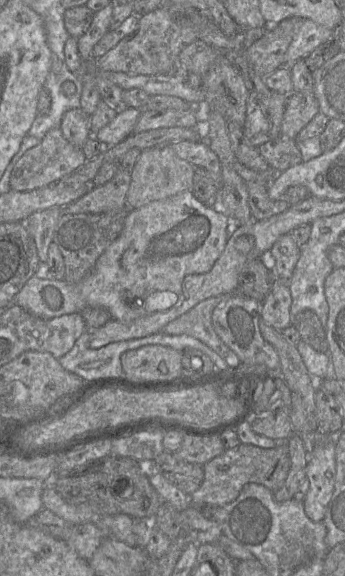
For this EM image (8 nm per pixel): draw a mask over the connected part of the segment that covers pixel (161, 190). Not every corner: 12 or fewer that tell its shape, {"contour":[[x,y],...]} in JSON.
{"contour":[[170,144],[142,150],[127,207],[191,191],[195,168]]}

